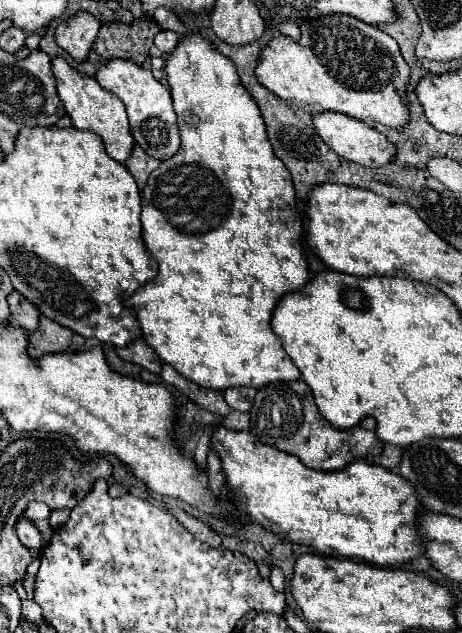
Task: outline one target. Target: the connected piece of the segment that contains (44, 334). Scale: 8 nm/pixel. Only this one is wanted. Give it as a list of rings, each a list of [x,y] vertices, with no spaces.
[[[41,317],[39,329],[35,333],[29,333],[29,337],[27,337],[27,341],[29,341],[27,353],[33,361],[37,361],[49,353],[69,351],[71,337],[73,337],[73,331],[69,331],[67,327],[61,327],[55,321]]]

